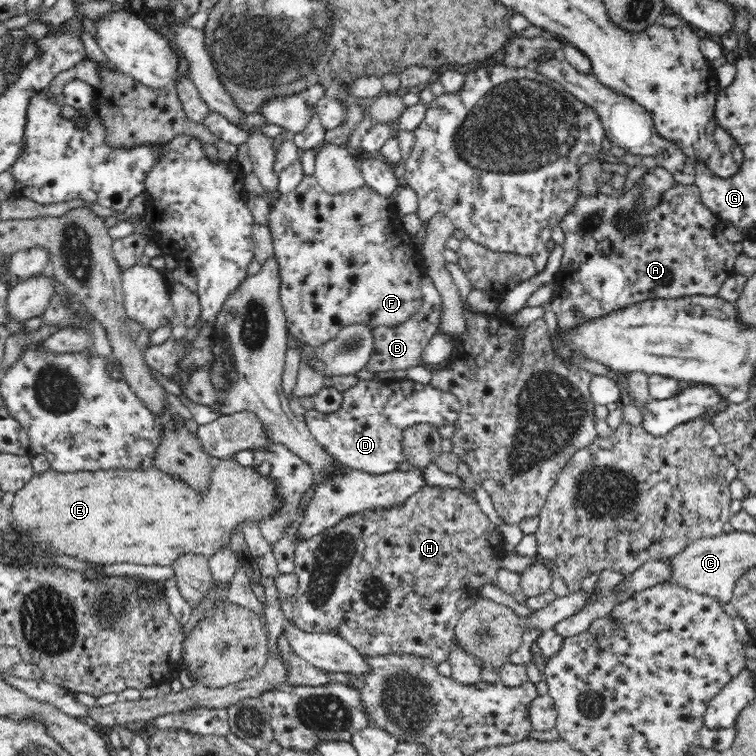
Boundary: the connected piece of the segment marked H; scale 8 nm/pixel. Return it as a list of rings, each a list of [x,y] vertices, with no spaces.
[[[471,483],[466,489],[424,485],[415,495],[409,496],[404,503],[377,509],[364,509],[362,512],[345,516],[337,525],[322,530],[305,541],[301,541],[294,552],[294,573],[298,575],[298,590],[289,597],[293,608],[293,623],[304,632],[336,634],[345,638],[360,653],[366,656],[384,655],[387,652],[411,653],[426,657],[430,663],[440,664],[448,660],[450,649],[455,638],[455,626],[461,613],[457,603],[464,593],[477,591],[480,586],[496,581],[500,562],[494,557],[493,545],[497,540],[495,525],[482,512]]]

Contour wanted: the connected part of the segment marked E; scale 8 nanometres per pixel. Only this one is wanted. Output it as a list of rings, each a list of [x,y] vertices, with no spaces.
[[[234,458],[217,459],[215,468],[211,477],[210,488],[208,488],[208,494],[204,494],[200,498],[200,492],[196,492],[193,488],[188,488],[184,482],[180,479],[170,478],[162,471],[151,467],[148,470],[129,470],[124,468],[111,469],[108,471],[97,472],[70,472],[60,473],[53,469],[46,470],[41,474],[35,475],[28,483],[26,483],[18,492],[14,493],[14,501],[11,504],[12,513],[12,527],[19,538],[23,542],[31,542],[35,546],[44,548],[48,554],[64,554],[64,556],[74,556],[74,558],[80,558],[82,562],[90,562],[90,564],[120,564],[120,562],[129,562],[130,564],[144,564],[144,566],[152,566],[152,564],[158,564],[158,566],[170,566],[184,552],[196,552],[196,554],[204,554],[206,556],[212,556],[218,552],[218,548],[228,547],[230,544],[230,534],[232,530],[236,530],[242,520],[252,520],[259,524],[264,517],[275,513],[281,507],[281,498],[277,494],[276,481],[272,481],[270,476],[261,476],[257,473],[256,467],[251,466],[244,468]]]

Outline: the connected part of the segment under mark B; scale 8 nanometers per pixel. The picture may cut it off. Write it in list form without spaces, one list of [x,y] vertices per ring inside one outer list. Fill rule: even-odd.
[[[428,275],[423,276],[420,282],[423,294],[423,306],[412,314],[406,323],[396,327],[380,326],[372,329],[372,339],[374,339],[374,352],[366,364],[366,370],[372,373],[390,374],[392,371],[407,370],[415,366],[423,365],[423,353],[428,342],[438,332],[440,316],[442,316],[441,294],[436,290],[434,283]]]

